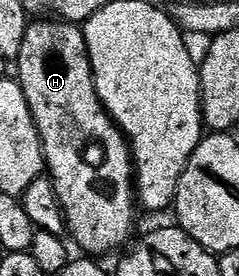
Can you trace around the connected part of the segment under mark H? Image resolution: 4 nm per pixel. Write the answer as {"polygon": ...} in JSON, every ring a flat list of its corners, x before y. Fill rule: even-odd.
{"polygon":[[43,18,38,22,28,23,25,42,21,42,17,67,19,67,17,79,29,102,43,143,45,168,63,207,70,239,72,241,75,239,87,251,84,253,95,258,103,258,99,256,117,251,130,238,131,231,135,228,135,208,137,209,135,166,127,137,115,125,99,100,82,27,58,18]]}

